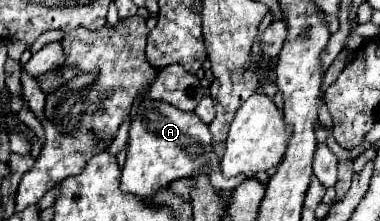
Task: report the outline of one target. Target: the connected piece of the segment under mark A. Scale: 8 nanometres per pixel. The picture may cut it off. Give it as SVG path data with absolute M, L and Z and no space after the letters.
M144 98L138 104L136 116L130 122L130 140L128 140L128 150L126 150L126 162L122 168L122 180L120 180L120 190L148 198L154 196L166 182L172 182L182 176L192 176L198 170L206 168L214 188L220 190L232 190L242 182L242 178L232 178L226 180L222 172L218 170L218 156L212 148L202 146L212 146L212 134L208 130L208 124L200 122L194 112L182 112L172 104L160 102L160 100L150 100Z

